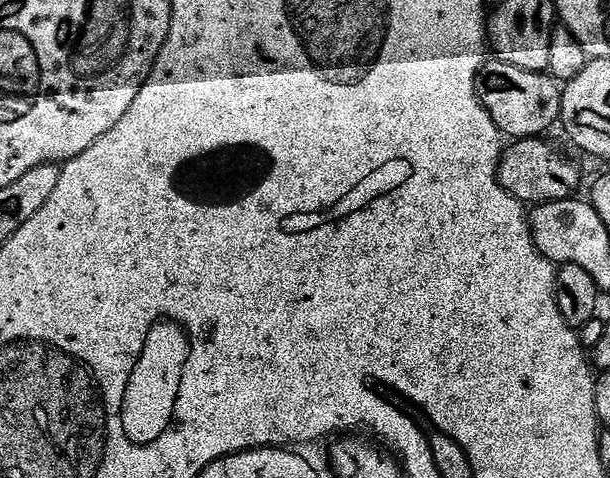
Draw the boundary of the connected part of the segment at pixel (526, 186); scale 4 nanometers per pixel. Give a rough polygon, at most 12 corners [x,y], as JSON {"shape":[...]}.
{"shape":[[545,138],[513,140],[499,182],[526,206],[565,200],[580,170]]}

